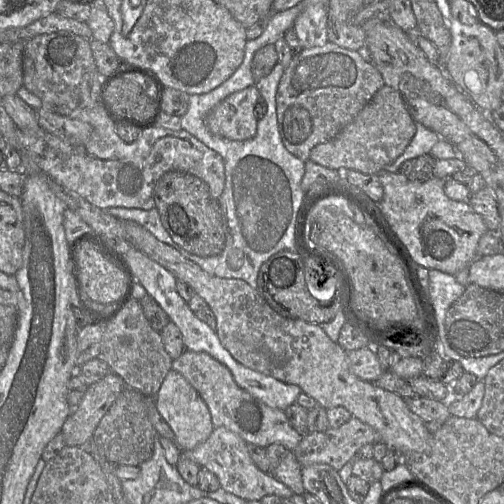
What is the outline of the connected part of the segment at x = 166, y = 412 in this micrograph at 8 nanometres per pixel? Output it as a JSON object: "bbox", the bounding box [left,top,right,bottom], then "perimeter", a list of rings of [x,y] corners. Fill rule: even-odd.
{"bbox":[155,370,214,450],"perimeter":[[[170,370],[155,396],[160,415],[175,434],[175,444],[182,450],[191,450],[205,442],[214,426],[210,411],[197,390],[177,371]]]}

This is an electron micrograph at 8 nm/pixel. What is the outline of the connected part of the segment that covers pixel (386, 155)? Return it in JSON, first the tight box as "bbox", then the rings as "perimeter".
{"bbox":[309,84,415,174],"perimeter":[[[385,84],[335,138],[316,145],[309,159],[330,169],[345,168],[364,174],[379,174],[405,151],[415,133],[415,120],[400,92]]]}

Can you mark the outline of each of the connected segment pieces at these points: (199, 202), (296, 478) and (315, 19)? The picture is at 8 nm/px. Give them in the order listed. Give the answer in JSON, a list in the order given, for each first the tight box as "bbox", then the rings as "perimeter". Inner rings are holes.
[{"bbox":[153,172,226,257],"perimeter":[[[166,172],[155,184],[153,198],[162,225],[175,243],[200,257],[216,256],[223,251],[226,243],[223,215],[207,183],[188,173]]]},{"bbox":[265,443,306,496],"perimeter":[[[278,443],[270,444],[265,449],[270,461],[270,469],[267,473],[285,484],[294,494],[303,496],[306,491],[301,475],[302,466],[293,451]]]},{"bbox":[293,4,328,49],"perimeter":[[[324,4],[310,5],[296,18],[293,29],[302,49],[323,46],[328,42],[328,7]]]}]

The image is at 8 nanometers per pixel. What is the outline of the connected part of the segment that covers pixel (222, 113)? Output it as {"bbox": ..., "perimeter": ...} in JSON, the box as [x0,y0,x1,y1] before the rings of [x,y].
{"bbox":[206,85,259,140],"perimeter":[[[255,85],[229,95],[206,116],[207,128],[214,135],[228,140],[252,139],[257,132],[255,106],[259,98]]]}

